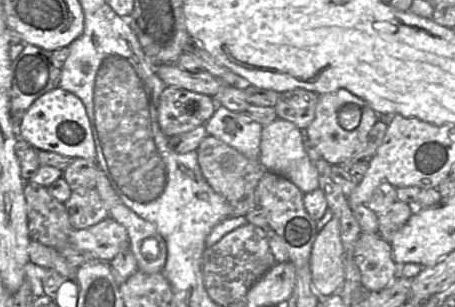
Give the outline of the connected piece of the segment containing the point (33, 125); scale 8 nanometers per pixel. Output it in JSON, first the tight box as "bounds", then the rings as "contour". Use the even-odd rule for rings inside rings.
{"bounds":[18,87,96,160],"contour":[[[61,87],[39,96],[18,124],[20,135],[35,149],[51,151],[69,158],[96,160],[96,149],[89,118],[82,101]]]}

